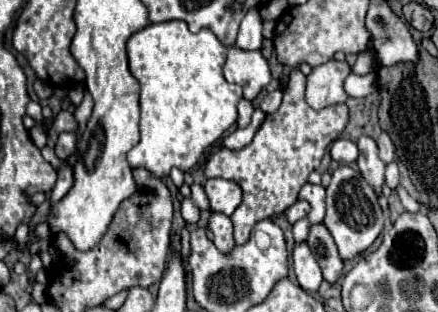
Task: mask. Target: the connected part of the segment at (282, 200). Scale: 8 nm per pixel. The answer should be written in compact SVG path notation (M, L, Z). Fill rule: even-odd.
M293 69L289 73L289 85L283 91L281 107L265 117L253 141L239 151L219 149L205 165L205 177L233 179L243 189L243 203L233 213L237 245L249 239L249 231L257 221L283 213L297 201L299 189L307 183L309 173L319 167L329 143L333 143L349 123L349 107L345 103L321 111L311 109L305 103L305 81L307 77L299 69Z

